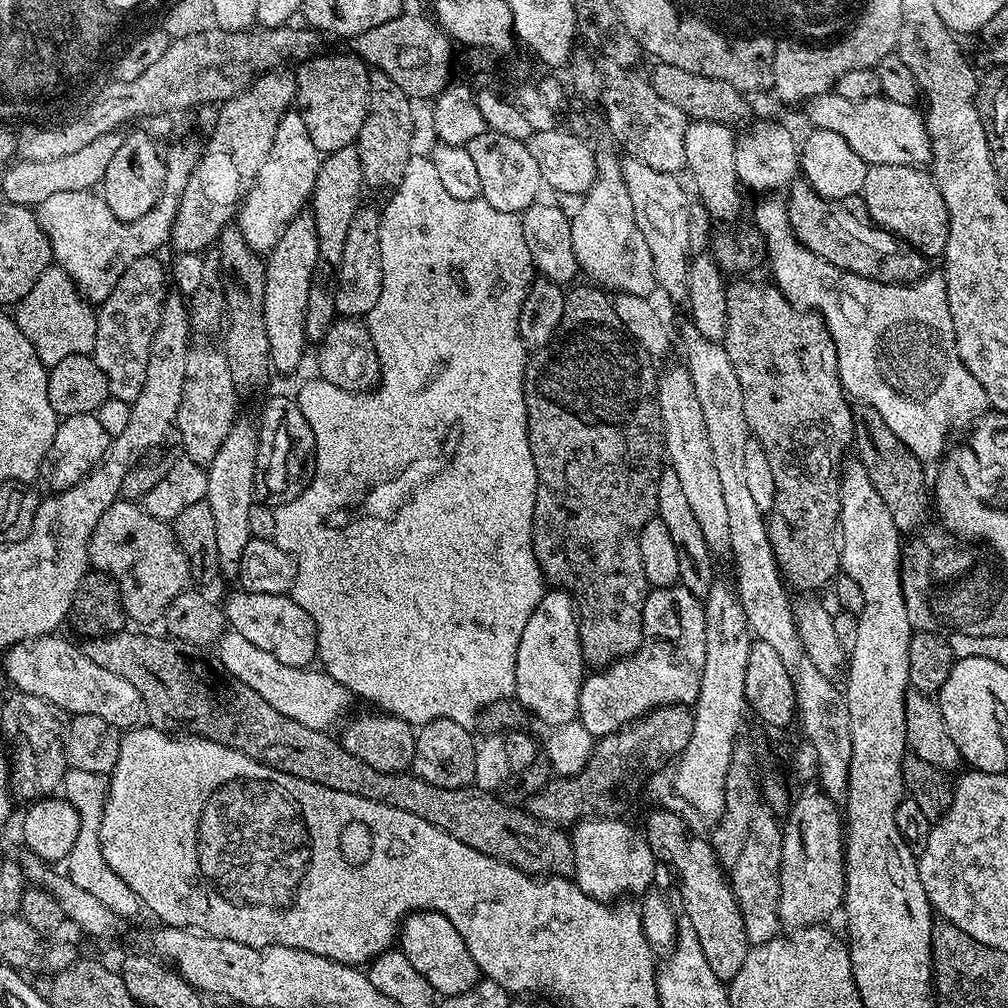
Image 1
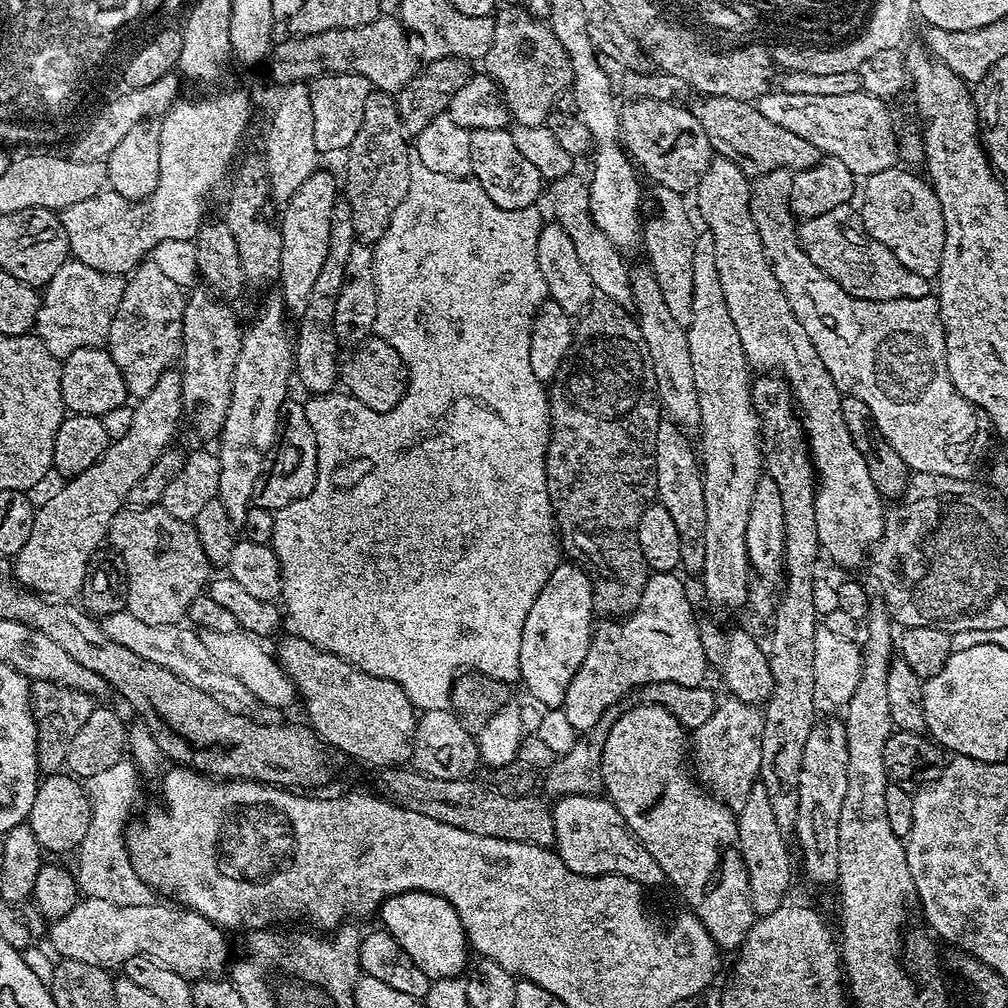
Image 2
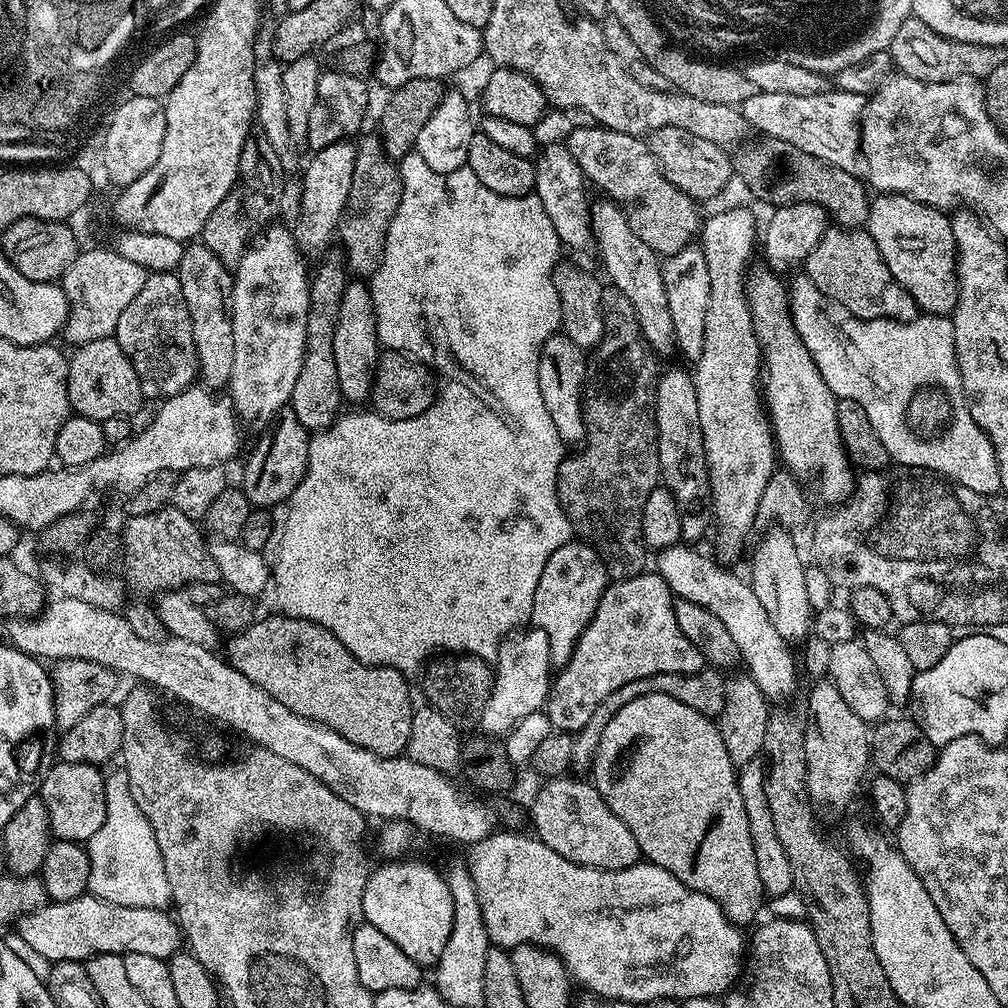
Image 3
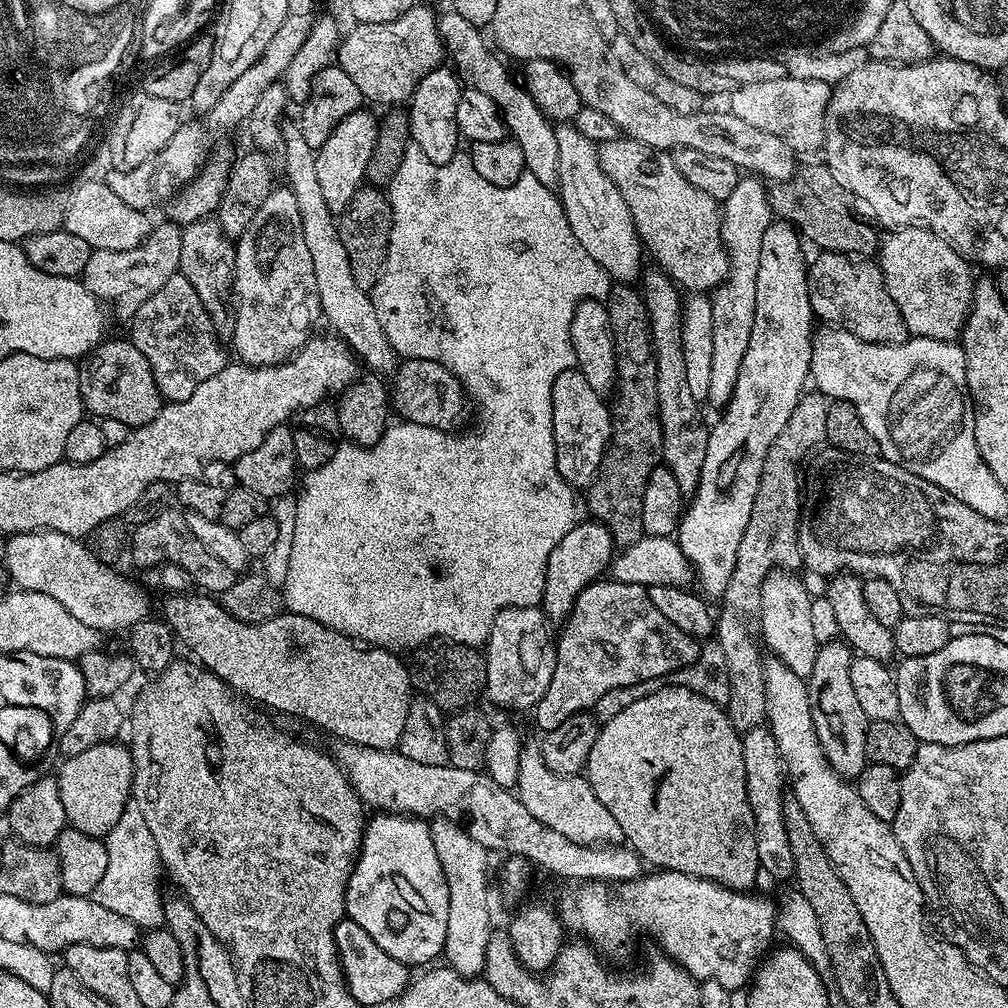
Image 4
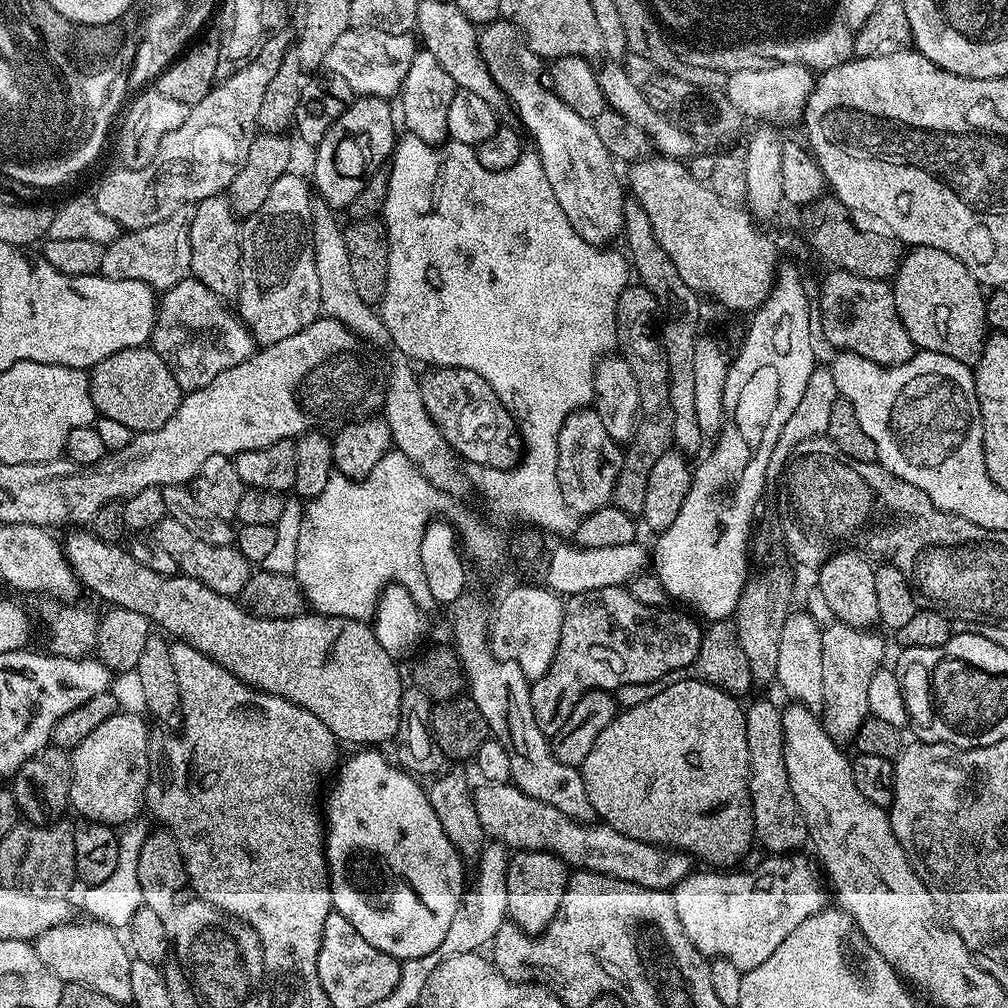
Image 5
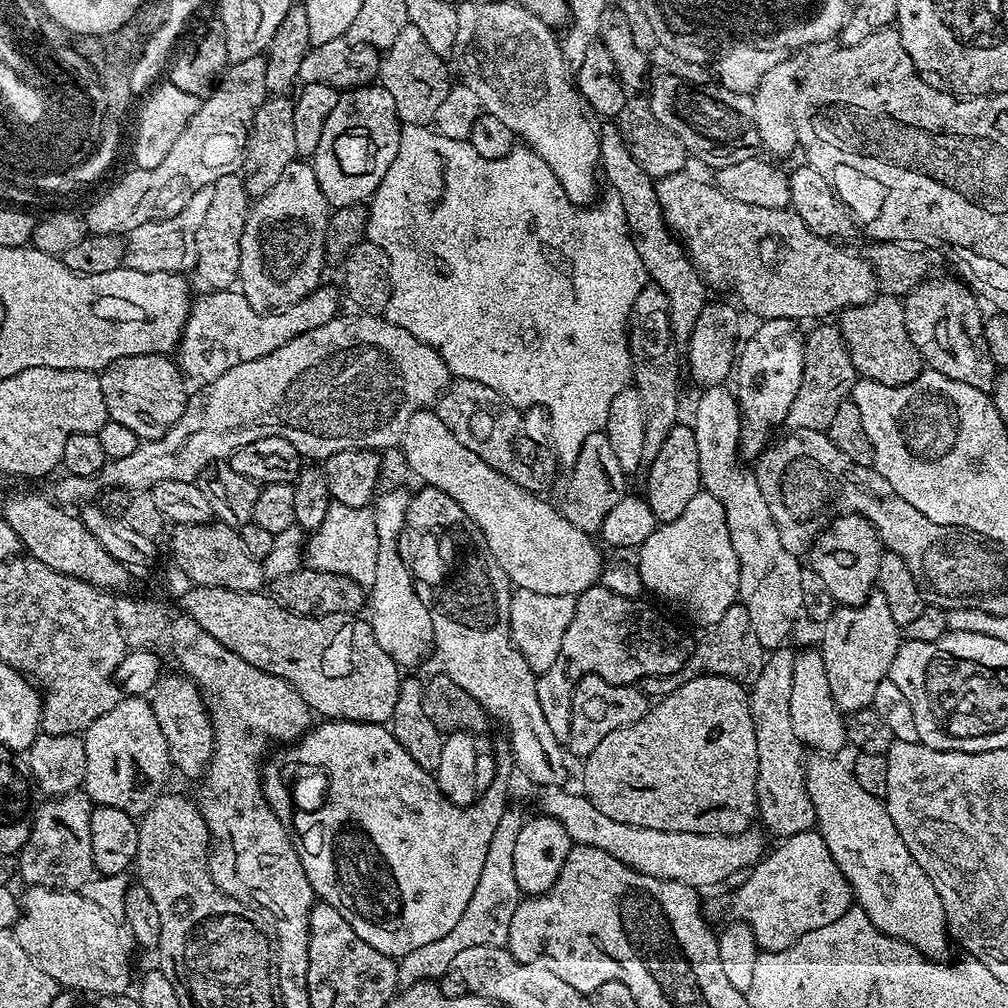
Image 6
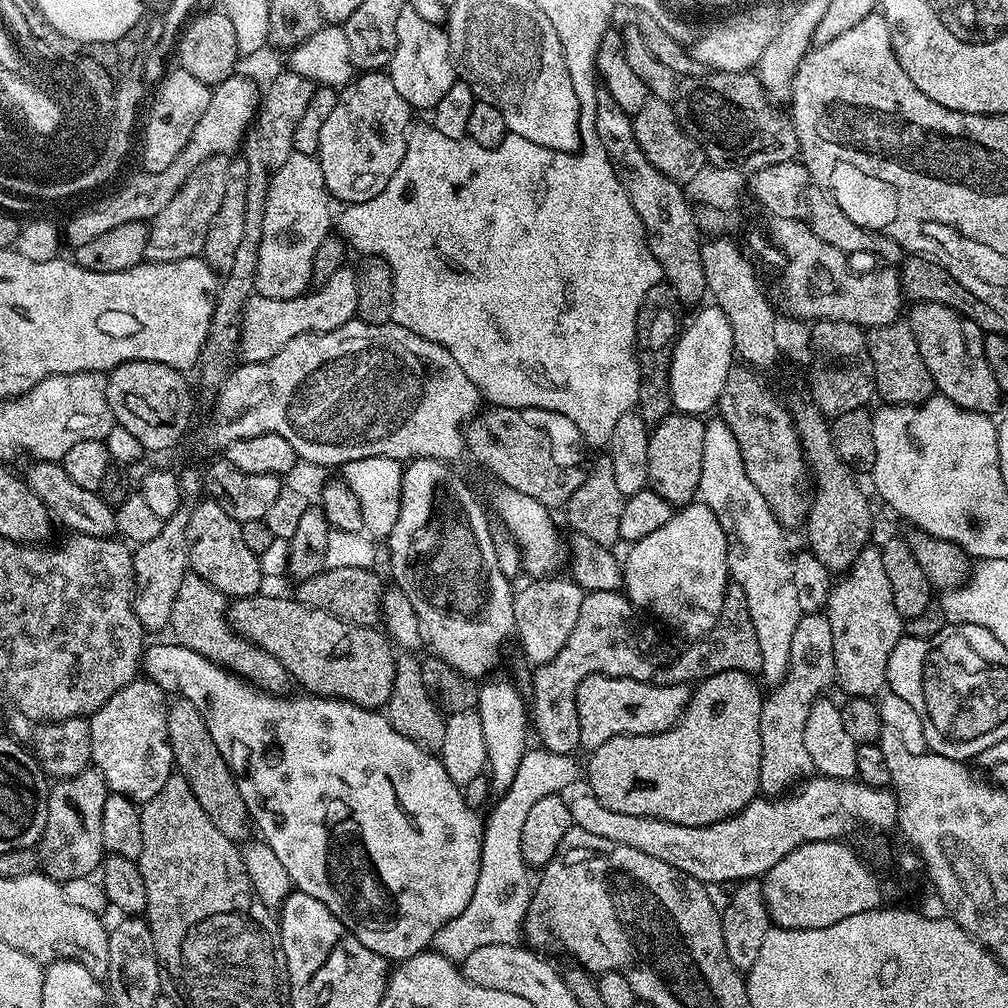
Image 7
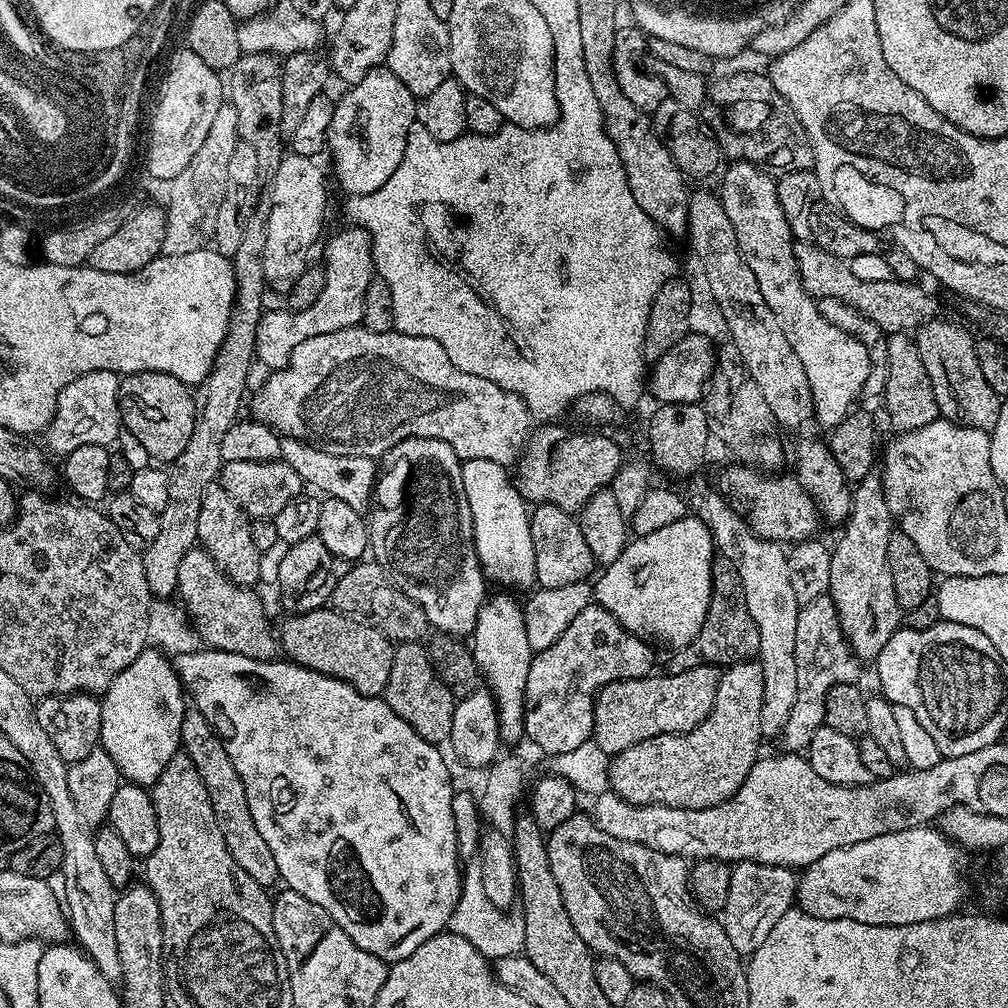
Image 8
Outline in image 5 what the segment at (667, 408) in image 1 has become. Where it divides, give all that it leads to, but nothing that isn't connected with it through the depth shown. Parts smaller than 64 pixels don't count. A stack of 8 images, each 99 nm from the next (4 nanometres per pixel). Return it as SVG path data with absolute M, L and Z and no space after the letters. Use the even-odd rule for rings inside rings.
M503 18L493 20L492 23L485 24L479 29L478 43L480 57L486 62L496 85L503 90L507 103L516 107L516 116L521 124L519 127L536 139L535 155L540 157L542 170L546 170L546 182L550 182L550 190L554 190L554 198L558 198L562 214L570 218L570 226L574 226L574 230L578 230L578 234L586 242L597 246L611 245L608 243L615 236L617 239L624 231L626 188L621 177L620 180L616 177L617 165L606 147L602 146L593 121L582 118L582 114L574 114L574 110L566 106L566 102L562 102L558 94L552 91L546 83L545 61L538 54L534 54L534 50L530 50L516 25Z

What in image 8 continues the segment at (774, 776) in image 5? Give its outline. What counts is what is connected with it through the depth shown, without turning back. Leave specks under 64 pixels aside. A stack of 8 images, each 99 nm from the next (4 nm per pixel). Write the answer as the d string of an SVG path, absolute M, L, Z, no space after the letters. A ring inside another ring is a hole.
M829 595L822 598L814 598L814 602L803 605L798 614L798 626L794 626L794 658L798 662L798 698L794 698L794 710L790 710L790 718L786 718L784 729L780 731L778 743L781 744L783 751L788 754L800 754L810 746L810 738L824 724L824 703L830 694L830 690L839 684L855 684L861 678L861 661L857 660L848 645L848 640L844 637L844 631L838 618L838 610L832 597Z

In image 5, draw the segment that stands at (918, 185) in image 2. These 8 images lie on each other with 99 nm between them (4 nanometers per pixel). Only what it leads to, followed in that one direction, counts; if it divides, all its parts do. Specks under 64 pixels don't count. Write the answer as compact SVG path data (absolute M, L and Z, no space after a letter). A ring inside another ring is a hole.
M917 248L905 251L900 261L900 269L896 271L892 293L894 306L898 310L898 318L902 318L902 326L906 326L906 334L910 334L917 349L934 354L946 354L946 358L954 358L969 366L980 359L986 339L986 321L984 319L985 293L982 285L966 270L958 258L946 254L937 248Z

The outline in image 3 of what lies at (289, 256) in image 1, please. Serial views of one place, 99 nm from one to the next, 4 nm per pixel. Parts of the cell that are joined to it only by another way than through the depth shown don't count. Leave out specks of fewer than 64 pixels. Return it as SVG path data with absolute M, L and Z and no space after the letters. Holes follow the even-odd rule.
M339 140L334 142L334 146L326 146L322 150L312 152L312 161L303 165L304 190L300 194L300 217L297 218L296 224L294 223L296 244L301 252L324 254L329 251L328 243L337 235L340 215L344 213L346 198L350 194L350 178L354 178L355 157L356 144Z

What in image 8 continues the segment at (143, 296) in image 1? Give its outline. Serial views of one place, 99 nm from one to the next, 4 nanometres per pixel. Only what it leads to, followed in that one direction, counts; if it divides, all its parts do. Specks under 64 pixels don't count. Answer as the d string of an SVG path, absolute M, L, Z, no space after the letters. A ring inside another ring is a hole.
M347 226L336 236L336 252L322 260L325 270L325 286L312 306L301 312L281 310L265 311L256 331L256 360L265 364L265 369L288 367L294 346L314 338L318 334L330 334L334 330L355 328L362 321L362 302L366 298L366 286L374 279L372 266L372 240L359 226Z

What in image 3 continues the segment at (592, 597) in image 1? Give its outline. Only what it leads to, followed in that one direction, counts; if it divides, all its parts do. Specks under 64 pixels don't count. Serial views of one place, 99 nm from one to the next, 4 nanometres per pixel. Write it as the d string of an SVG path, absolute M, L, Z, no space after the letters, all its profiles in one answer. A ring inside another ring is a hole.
M611 286L602 287L602 308L607 328L604 337L591 353L588 377L584 379L584 439L582 447L576 450L581 452L573 456L572 453L565 455L558 470L556 489L562 510L572 524L573 533L595 548L613 577L627 578L645 571L642 506L646 506L650 490L661 483L656 437L658 360L636 327L634 306L630 306L622 290Z

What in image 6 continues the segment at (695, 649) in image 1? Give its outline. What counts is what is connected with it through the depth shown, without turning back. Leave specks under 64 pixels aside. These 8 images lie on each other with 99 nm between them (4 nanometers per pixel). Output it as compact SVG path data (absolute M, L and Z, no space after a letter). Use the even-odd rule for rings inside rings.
M602 586L587 588L581 596L576 597L574 618L570 618L570 626L566 626L566 634L562 638L562 650L558 650L558 658L554 658L554 666L550 670L539 673L536 677L538 690L538 706L542 706L542 714L554 733L554 738L567 741L570 734L570 714L572 713L572 693L576 691L576 683L583 676L601 676L611 684L635 685L647 676L674 674L682 670L682 666L691 658L694 651L694 640L691 640L672 620L667 620L660 612L655 612L643 599L631 600L622 598L622 594L614 594Z

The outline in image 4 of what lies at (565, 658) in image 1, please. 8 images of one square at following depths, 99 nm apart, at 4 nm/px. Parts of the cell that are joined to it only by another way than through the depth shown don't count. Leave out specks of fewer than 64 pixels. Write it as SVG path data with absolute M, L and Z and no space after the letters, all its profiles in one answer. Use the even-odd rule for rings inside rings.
M588 518L585 521L585 524L584 521L577 522L570 530L570 534L566 534L566 538L562 538L562 542L558 542L558 546L554 546L554 550L550 550L542 601L544 614L549 621L567 620L584 587L601 579L609 571L614 559L614 545L610 530L606 530L606 526L597 520Z

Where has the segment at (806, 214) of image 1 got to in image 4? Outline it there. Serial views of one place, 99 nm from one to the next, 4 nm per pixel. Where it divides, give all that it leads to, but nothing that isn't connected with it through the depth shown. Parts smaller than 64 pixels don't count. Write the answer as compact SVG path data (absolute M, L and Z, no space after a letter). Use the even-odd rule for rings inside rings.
M821 251L808 268L808 301L817 321L844 328L854 338L875 344L901 344L910 333L894 298L886 290L879 263L868 258L853 258L842 252Z

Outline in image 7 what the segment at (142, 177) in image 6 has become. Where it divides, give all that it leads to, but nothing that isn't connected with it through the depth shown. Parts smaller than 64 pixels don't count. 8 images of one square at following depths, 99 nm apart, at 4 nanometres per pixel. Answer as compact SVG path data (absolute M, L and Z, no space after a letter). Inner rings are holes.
M233 74L226 78L221 84L212 88L210 106L206 108L206 114L198 118L198 126L194 126L194 134L190 134L190 142L166 166L166 170L161 172L141 171L140 176L132 176L116 192L116 197L108 196L105 200L97 202L93 208L88 208L85 212L80 212L77 216L72 216L68 220L68 225L63 225L62 236L67 247L74 250L101 234L106 234L106 230L114 230L114 226L122 226L122 222L138 222L139 220L150 222L162 210L166 210L170 198L178 194L178 190L186 182L186 178L202 162L206 162L212 156L228 156L232 151L239 149L245 143L247 132L253 125L262 99L261 89L256 89L256 84L248 76Z

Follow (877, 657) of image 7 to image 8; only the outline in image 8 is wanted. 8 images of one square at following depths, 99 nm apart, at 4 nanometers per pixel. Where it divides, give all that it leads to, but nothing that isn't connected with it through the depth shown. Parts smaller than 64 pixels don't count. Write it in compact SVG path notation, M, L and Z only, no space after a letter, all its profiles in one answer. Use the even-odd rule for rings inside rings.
M873 474L862 478L856 485L852 494L852 512L849 514L846 523L843 525L844 533L840 536L840 541L834 544L832 548L832 557L830 558L830 586L828 587L828 595L832 597L836 609L838 610L838 618L840 625L844 631L844 637L848 640L848 645L851 646L852 652L857 660L861 662L875 661L878 654L882 654L882 646L886 646L886 642L890 642L890 638L902 627L902 609L898 598L894 594L894 578L890 578L890 566L886 558L886 545L890 543L890 534L894 531L894 521L890 514L890 506L884 497L884 482L879 475Z

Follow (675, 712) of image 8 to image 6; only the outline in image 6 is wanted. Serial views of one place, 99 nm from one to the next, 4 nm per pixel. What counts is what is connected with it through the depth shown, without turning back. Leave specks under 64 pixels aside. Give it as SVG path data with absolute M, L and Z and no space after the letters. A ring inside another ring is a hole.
M583 676L576 683L576 691L572 693L572 713L570 714L570 734L566 748L577 758L591 754L594 746L606 738L614 730L622 726L630 726L647 714L650 707L649 697L640 693L639 687L630 684L611 684L601 676Z

